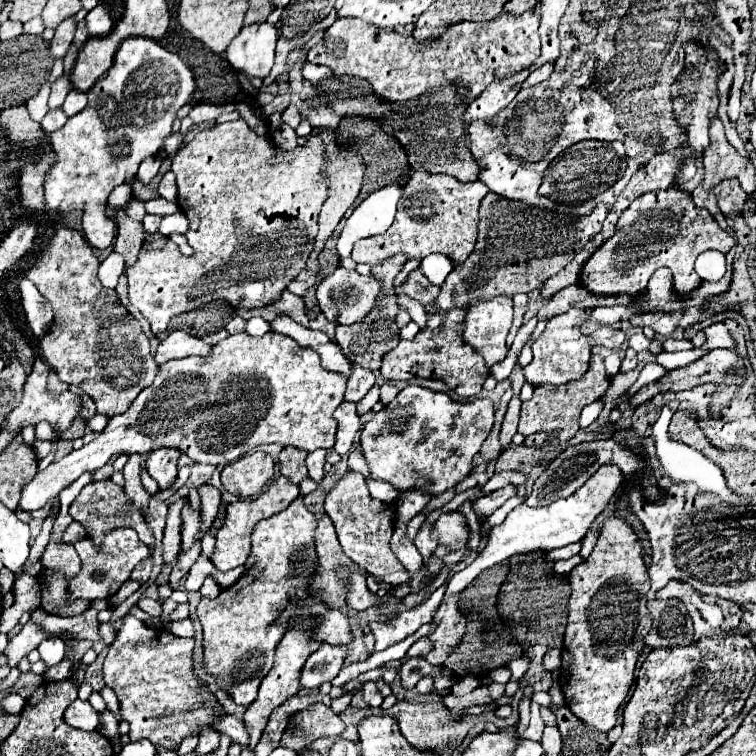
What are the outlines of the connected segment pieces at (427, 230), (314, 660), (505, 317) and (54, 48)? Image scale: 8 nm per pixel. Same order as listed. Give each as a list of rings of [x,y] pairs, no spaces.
[[[427,171],[411,173],[399,199],[393,225],[381,235],[359,239],[353,245],[353,261],[377,265],[399,253],[403,253],[407,259],[423,259],[431,253],[443,253],[455,265],[463,263],[475,247],[479,223],[477,209],[487,191],[489,187],[481,181],[463,183],[449,175],[431,175]]]
[[[319,647],[301,669],[301,687],[303,689],[319,689],[321,683],[333,681],[341,671],[345,659],[343,647]]]
[[[497,297],[493,301],[471,305],[465,317],[465,343],[473,345],[491,367],[507,357],[507,333],[513,317],[513,301]]]
[[[69,17],[69,19],[65,19],[57,29],[55,29],[55,37],[53,37],[53,41],[51,41],[51,55],[55,57],[55,59],[63,59],[65,57],[65,53],[69,51],[69,45],[71,45],[71,39],[73,39],[73,35],[75,35],[75,21],[73,21],[73,17]]]

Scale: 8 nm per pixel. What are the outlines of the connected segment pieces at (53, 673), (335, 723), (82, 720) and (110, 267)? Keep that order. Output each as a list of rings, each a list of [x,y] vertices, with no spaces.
[[[64,659],[61,664],[48,669],[44,674],[44,679],[50,679],[51,682],[62,681],[71,676],[71,659]]]
[[[315,703],[301,711],[301,715],[297,717],[297,731],[299,733],[285,733],[281,739],[281,747],[287,749],[295,749],[301,751],[305,747],[309,747],[311,741],[315,741],[317,737],[323,735],[341,735],[345,731],[345,724],[340,717],[335,714],[331,707],[323,703]]]
[[[75,699],[75,703],[69,705],[67,711],[65,711],[65,721],[71,727],[85,729],[85,731],[93,731],[93,729],[99,727],[99,713],[91,707],[89,701]]]
[[[111,253],[101,265],[99,265],[99,281],[105,285],[105,287],[111,287],[111,289],[115,289],[115,285],[117,285],[117,279],[119,279],[119,275],[125,271],[125,261],[123,261],[123,257],[119,255],[119,253]]]

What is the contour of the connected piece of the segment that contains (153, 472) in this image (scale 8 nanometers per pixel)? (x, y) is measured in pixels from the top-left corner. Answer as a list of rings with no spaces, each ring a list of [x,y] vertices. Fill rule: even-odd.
[[[157,449],[149,457],[149,475],[159,483],[159,489],[171,489],[177,479],[177,459],[181,451],[177,449]]]

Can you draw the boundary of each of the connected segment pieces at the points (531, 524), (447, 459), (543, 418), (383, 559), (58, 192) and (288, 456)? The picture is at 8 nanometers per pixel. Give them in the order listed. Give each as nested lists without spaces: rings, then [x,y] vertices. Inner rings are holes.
[[[605,465],[605,467],[599,467],[597,473],[593,477],[589,477],[589,481],[567,499],[559,499],[559,501],[551,503],[549,507],[541,507],[541,509],[533,509],[525,503],[517,505],[501,525],[493,527],[489,541],[487,541],[487,547],[479,553],[479,557],[469,567],[465,567],[463,571],[459,571],[451,577],[451,581],[447,583],[443,599],[459,595],[481,571],[517,555],[517,553],[551,551],[551,549],[567,547],[571,543],[581,541],[583,535],[589,531],[589,525],[593,523],[593,519],[605,509],[605,505],[609,503],[609,499],[613,497],[613,493],[621,485],[621,481],[623,481],[621,469],[617,465]]]
[[[407,385],[389,405],[385,405],[361,431],[361,449],[369,465],[369,475],[377,481],[391,483],[397,491],[423,491],[437,497],[449,487],[467,479],[473,471],[473,455],[487,439],[493,425],[493,403],[489,399],[475,399],[471,403],[457,403],[447,393],[435,393],[419,385]]]
[[[593,355],[593,361],[591,361],[591,367],[579,380],[570,381],[567,384],[554,387],[537,387],[533,397],[521,405],[521,421],[519,421],[519,433],[521,435],[531,435],[531,433],[537,433],[537,431],[545,431],[545,433],[551,433],[551,431],[561,431],[561,433],[553,433],[557,439],[551,441],[551,445],[557,449],[563,441],[571,439],[577,429],[579,429],[579,413],[585,405],[601,399],[601,393],[605,393],[609,387],[609,377],[605,373],[605,367],[603,367],[603,359],[599,355]]]
[[[349,471],[341,477],[341,481],[329,491],[325,499],[325,511],[335,525],[343,553],[353,563],[357,563],[365,573],[369,573],[377,581],[383,581],[389,585],[401,585],[409,581],[405,567],[397,561],[397,557],[389,549],[389,541],[393,535],[393,521],[397,515],[395,505],[371,499],[365,477],[361,473]]]
[[[127,37],[121,41],[113,57],[113,67],[107,71],[105,79],[97,81],[93,89],[87,91],[89,105],[75,117],[69,117],[69,121],[59,131],[53,131],[49,135],[51,145],[57,153],[57,163],[45,179],[45,201],[51,209],[59,209],[63,213],[71,209],[81,209],[83,232],[91,247],[105,249],[113,245],[115,221],[105,215],[109,193],[127,179],[133,179],[143,159],[159,153],[163,141],[171,135],[171,123],[175,121],[177,111],[191,101],[193,91],[195,75],[177,55],[169,53],[153,39]]]
[[[285,447],[279,453],[279,471],[281,475],[285,475],[291,483],[301,483],[303,479],[309,477],[307,467],[305,467],[305,457],[309,453],[307,451],[299,451],[295,447]]]

